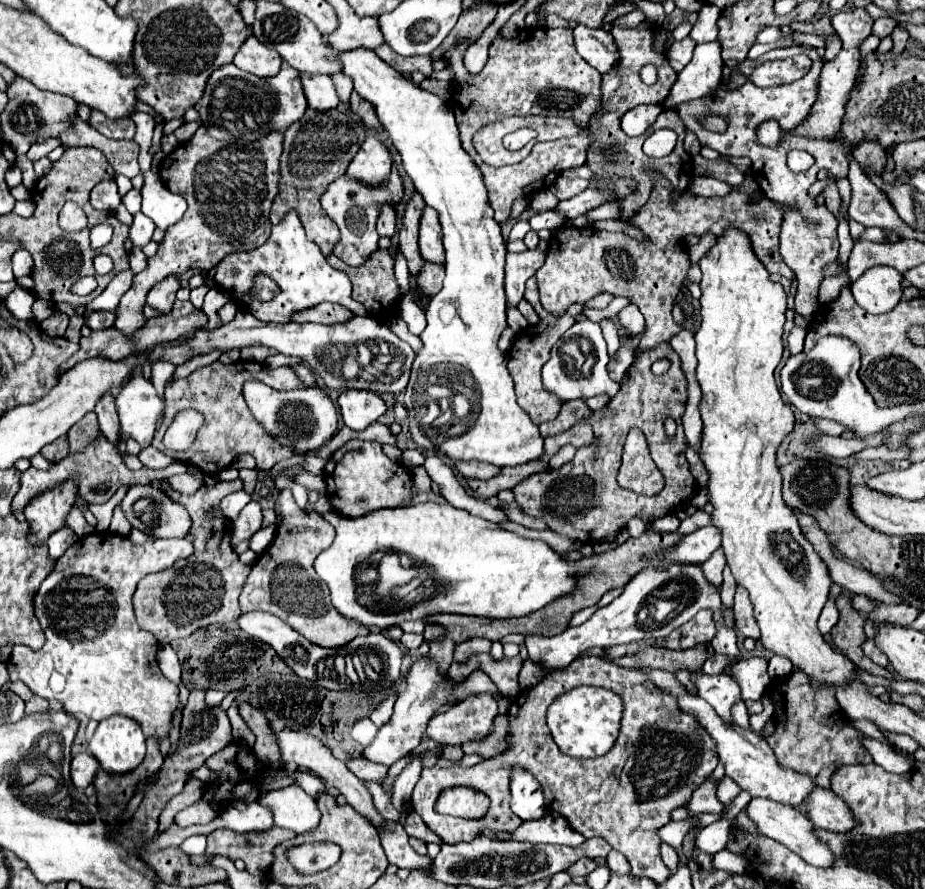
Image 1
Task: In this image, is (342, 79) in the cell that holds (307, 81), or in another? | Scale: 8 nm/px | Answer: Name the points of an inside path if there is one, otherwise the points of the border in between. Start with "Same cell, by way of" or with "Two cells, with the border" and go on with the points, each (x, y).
Two cells, with the border (331, 75), (338, 96), (343, 100), (343, 103)

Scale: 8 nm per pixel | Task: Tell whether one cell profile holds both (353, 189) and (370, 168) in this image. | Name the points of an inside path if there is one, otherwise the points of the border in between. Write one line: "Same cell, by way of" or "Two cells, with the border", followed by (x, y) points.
Two cells, with the border (347, 173), (348, 176), (351, 176), (356, 180), (361, 180), (364, 184), (385, 185), (386, 180), (389, 180), (390, 172), (393, 167)

